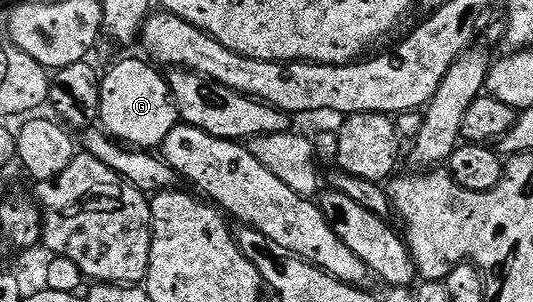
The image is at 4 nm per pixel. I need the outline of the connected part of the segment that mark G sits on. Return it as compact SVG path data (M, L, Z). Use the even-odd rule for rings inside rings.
M118 61L110 70L101 74L99 118L100 125L115 141L135 149L154 151L168 139L168 131L179 124L178 109L170 98L170 86L167 78L157 73L153 64L145 65L142 61Z

